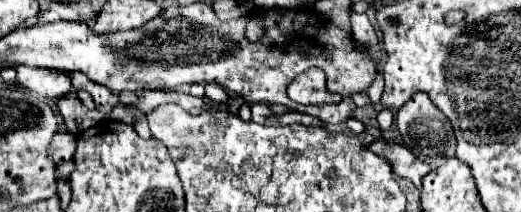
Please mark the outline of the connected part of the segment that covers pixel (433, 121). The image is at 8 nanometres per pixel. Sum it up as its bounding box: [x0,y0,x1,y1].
[397,93,455,159]

